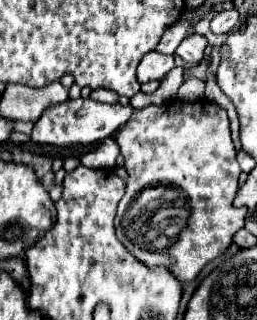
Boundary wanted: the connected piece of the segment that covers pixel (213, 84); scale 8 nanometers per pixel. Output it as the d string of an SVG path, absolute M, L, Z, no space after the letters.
M207 71L207 79L205 79L205 97L213 103L217 103L219 107L223 107L225 111L229 111L229 119L233 121L233 141L235 141L236 151L241 151L241 141L239 141L239 117L237 117L237 111L233 107L233 103L223 95L223 91L219 89L217 81L215 81L215 75L211 75Z

